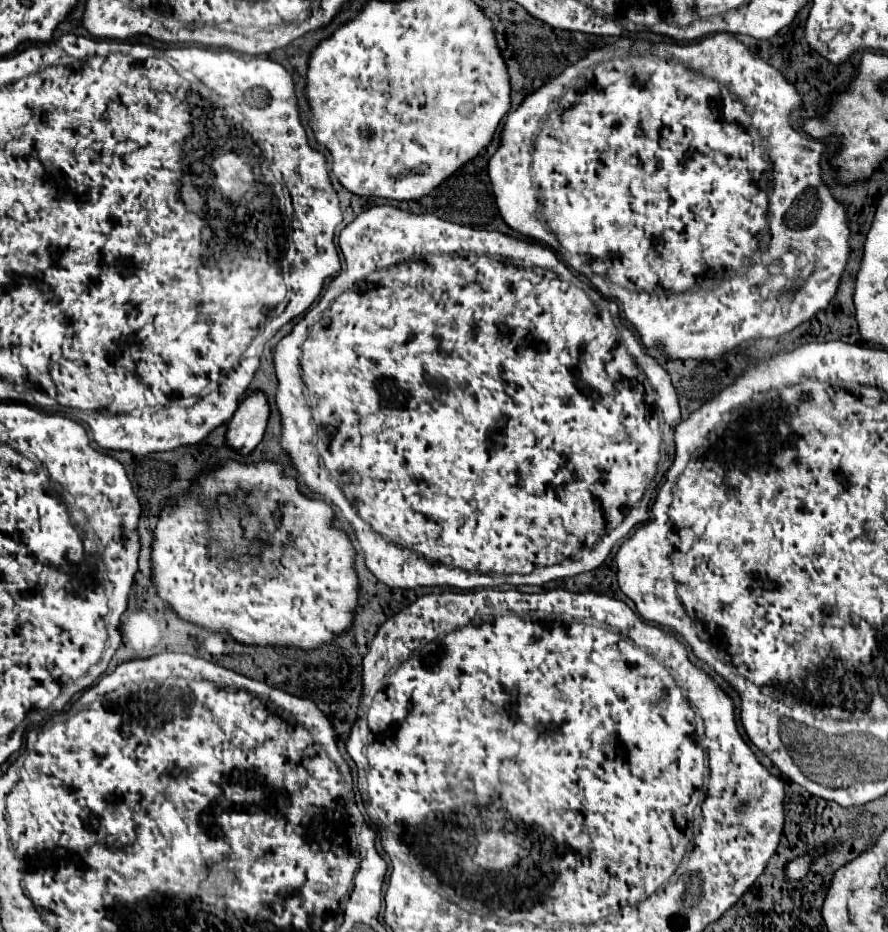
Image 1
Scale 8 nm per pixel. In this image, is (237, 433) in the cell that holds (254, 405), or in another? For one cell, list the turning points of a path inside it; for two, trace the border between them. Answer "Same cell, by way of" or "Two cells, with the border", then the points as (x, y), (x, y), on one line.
Same cell, by way of (244, 419)

